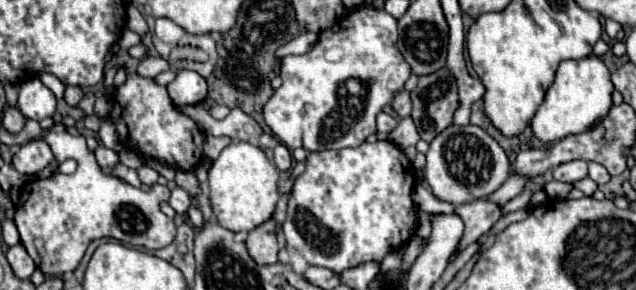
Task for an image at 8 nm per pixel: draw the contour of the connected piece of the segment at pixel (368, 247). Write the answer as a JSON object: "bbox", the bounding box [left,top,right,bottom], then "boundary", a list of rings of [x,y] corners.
{"bbox":[282,140,416,274],"boundary":[[[376,140],[376,142],[364,142],[356,148],[342,148],[342,150],[322,150],[322,152],[310,152],[306,156],[306,170],[294,178],[294,186],[290,190],[290,200],[288,200],[288,212],[286,212],[286,220],[282,224],[282,232],[284,232],[284,238],[286,238],[286,246],[296,250],[300,256],[304,256],[304,260],[310,264],[310,266],[322,266],[322,268],[328,268],[336,274],[342,274],[344,270],[350,270],[350,268],[356,268],[356,266],[362,266],[366,262],[382,262],[386,254],[402,248],[408,238],[414,234],[416,230],[416,208],[414,208],[414,202],[412,202],[412,188],[416,184],[416,178],[412,176],[412,164],[410,160],[406,158],[406,154],[390,140]]]}

